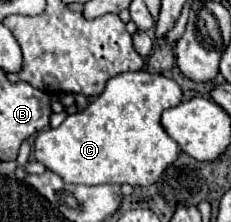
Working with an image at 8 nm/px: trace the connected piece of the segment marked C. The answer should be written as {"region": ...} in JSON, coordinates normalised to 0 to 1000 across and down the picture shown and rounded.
{"region":[[[628,315],[506,333],[351,505],[290,514],[255,577],[195,577],[143,649],[143,712],[290,829],[567,829],[645,838],[775,694],[758,631],[697,568],[697,514],[792,450],[775,378]]]}

